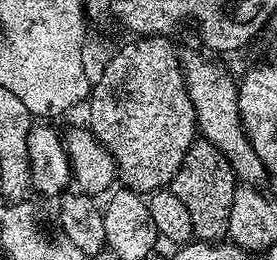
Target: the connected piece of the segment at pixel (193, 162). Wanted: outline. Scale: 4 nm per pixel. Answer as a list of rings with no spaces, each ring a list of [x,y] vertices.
[[[201,138],[195,139],[188,154],[184,154],[180,170],[168,185],[169,190],[188,208],[194,236],[202,242],[218,242],[227,235],[228,214],[232,210],[235,187],[236,177],[228,158],[224,158],[212,142]]]

